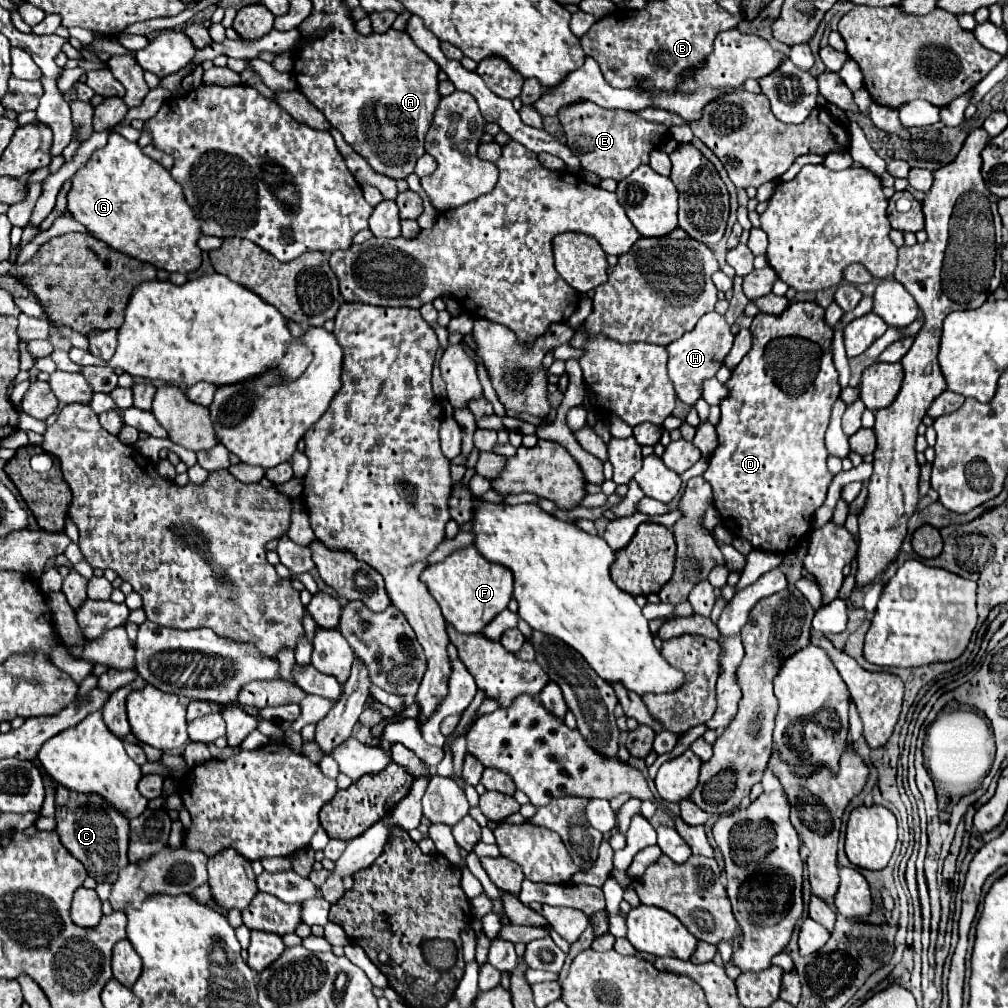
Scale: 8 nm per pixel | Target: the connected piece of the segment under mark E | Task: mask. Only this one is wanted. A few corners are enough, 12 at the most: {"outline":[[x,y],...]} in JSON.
{"outline":[[594,103],[558,119],[582,169],[626,179],[670,137],[664,123]]}

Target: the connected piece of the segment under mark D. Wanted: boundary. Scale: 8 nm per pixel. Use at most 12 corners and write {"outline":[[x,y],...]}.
{"outline":[[816,303],[758,313],[704,479],[732,535],[788,553],[832,473]]}

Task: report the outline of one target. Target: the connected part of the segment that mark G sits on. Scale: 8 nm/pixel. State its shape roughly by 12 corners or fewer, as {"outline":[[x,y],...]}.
{"outline":[[112,133],[72,177],[96,239],[168,273],[200,223],[160,163]]}

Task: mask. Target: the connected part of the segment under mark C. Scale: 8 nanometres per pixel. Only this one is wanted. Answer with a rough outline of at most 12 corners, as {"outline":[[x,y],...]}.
{"outline":[[56,791],[58,835],[96,883],[128,865],[128,819]]}

